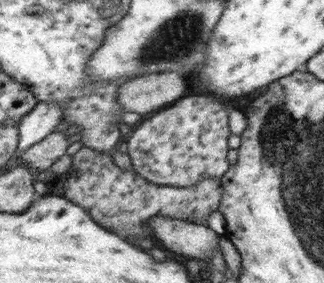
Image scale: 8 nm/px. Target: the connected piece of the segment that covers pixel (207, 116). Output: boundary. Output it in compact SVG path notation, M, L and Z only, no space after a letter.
M214 95L183 97L151 118L140 122L132 132L128 155L132 167L149 182L187 188L206 178L219 178L230 169L228 111Z

